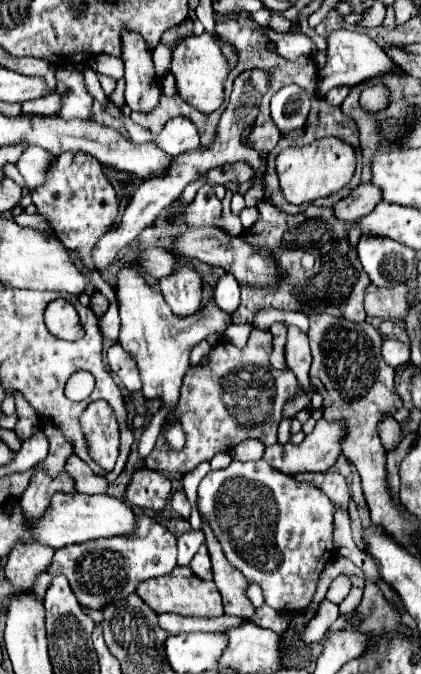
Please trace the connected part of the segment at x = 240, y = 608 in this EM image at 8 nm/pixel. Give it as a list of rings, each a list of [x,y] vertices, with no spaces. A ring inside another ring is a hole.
[[[206,524],[202,530],[206,534],[206,546],[208,546],[212,568],[214,568],[214,582],[224,600],[224,614],[250,620],[256,614],[256,608],[246,596],[246,590],[248,590],[246,578],[236,568],[232,568],[228,560],[222,556],[222,548],[214,538],[212,530]]]

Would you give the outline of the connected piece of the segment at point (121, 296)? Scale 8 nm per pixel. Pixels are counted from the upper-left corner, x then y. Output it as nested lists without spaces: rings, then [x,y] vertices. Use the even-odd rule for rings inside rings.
[[[124,264],[122,272],[118,274],[116,294],[118,294],[120,318],[122,318],[118,342],[138,362],[144,398],[160,400],[160,410],[166,412],[166,420],[162,428],[166,444],[170,450],[178,450],[182,444],[186,444],[186,436],[178,420],[174,420],[174,408],[178,406],[178,392],[182,386],[182,378],[190,366],[188,362],[190,348],[200,340],[204,340],[208,334],[222,334],[231,323],[231,316],[220,312],[214,300],[208,300],[206,304],[202,304],[200,310],[188,318],[174,316],[170,312],[170,306],[164,302],[162,294],[146,286],[142,272],[130,264]]]

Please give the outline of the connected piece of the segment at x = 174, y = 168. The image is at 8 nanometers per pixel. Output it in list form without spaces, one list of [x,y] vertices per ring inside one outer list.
[[[254,68],[254,70],[246,70],[242,72],[236,80],[234,80],[234,88],[232,88],[232,94],[228,98],[228,104],[226,104],[226,110],[218,122],[218,128],[216,128],[216,140],[214,144],[210,144],[208,148],[198,148],[194,152],[188,152],[184,156],[178,156],[172,160],[168,172],[164,176],[156,176],[156,178],[150,178],[150,180],[142,180],[142,184],[138,186],[138,190],[134,190],[118,226],[114,226],[110,232],[106,232],[98,244],[94,244],[92,248],[92,260],[94,260],[94,268],[98,272],[104,272],[112,260],[116,258],[116,254],[126,246],[130,244],[146,226],[150,226],[166,208],[172,206],[172,202],[182,194],[182,190],[192,182],[192,180],[198,180],[198,174],[196,172],[206,172],[206,170],[212,170],[212,168],[218,168],[218,166],[224,166],[224,164],[232,164],[232,162],[244,162],[244,164],[250,164],[250,168],[254,172],[258,172],[260,166],[264,166],[264,158],[260,158],[260,154],[254,149],[244,147],[241,144],[242,132],[246,128],[252,128],[254,126],[254,120],[258,116],[258,108],[260,108],[260,100],[262,96],[268,92],[270,88],[270,72],[266,70],[260,70],[260,68]]]

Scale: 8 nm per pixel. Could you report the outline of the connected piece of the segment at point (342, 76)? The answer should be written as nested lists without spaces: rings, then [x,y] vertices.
[[[350,30],[330,32],[330,36],[328,36],[328,60],[326,60],[324,68],[318,72],[320,96],[324,96],[330,88],[336,88],[336,86],[352,88],[364,80],[370,80],[372,76],[384,76],[384,74],[404,76],[400,66],[396,62],[392,62],[390,56],[386,56],[386,52],[372,38],[368,38],[366,34],[360,34],[360,32],[350,32]]]

